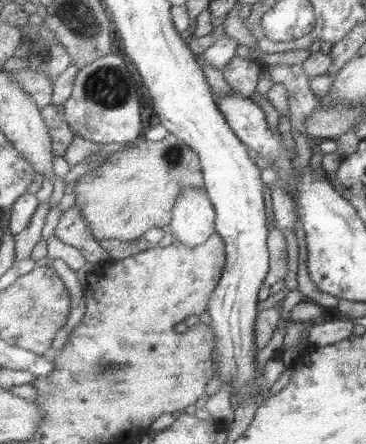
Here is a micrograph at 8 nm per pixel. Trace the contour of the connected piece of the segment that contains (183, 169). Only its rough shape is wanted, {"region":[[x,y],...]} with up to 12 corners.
{"region":[[168,133],[71,183],[94,236],[171,226],[201,159]]}

